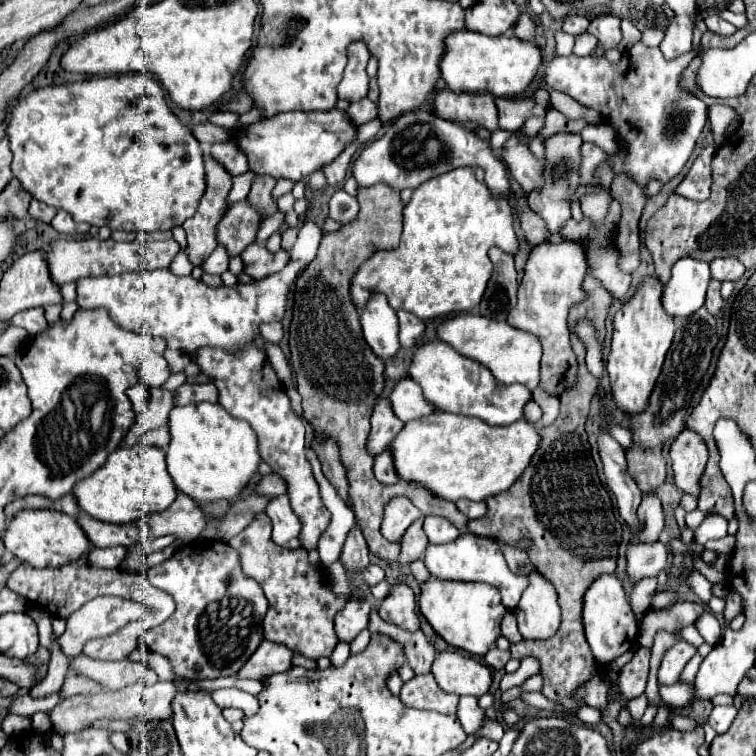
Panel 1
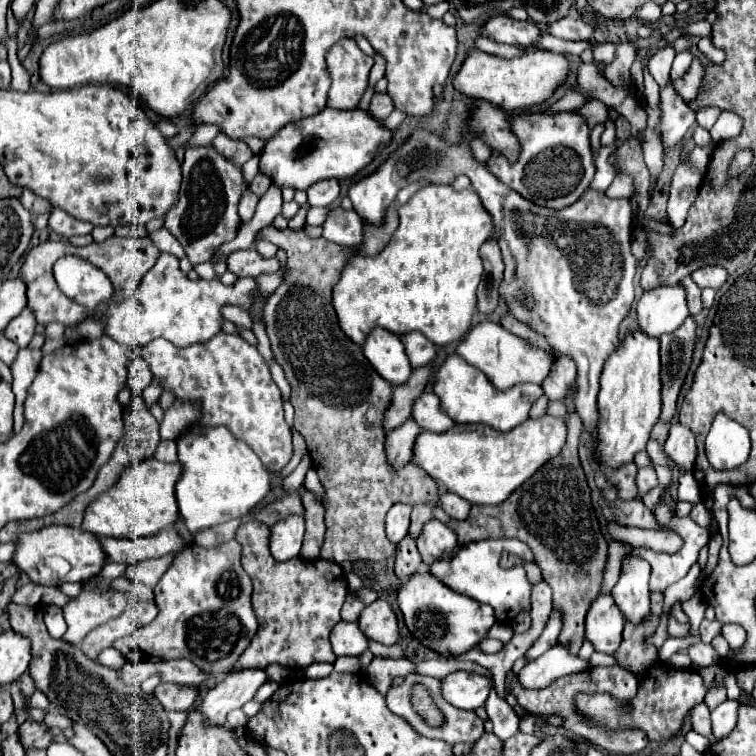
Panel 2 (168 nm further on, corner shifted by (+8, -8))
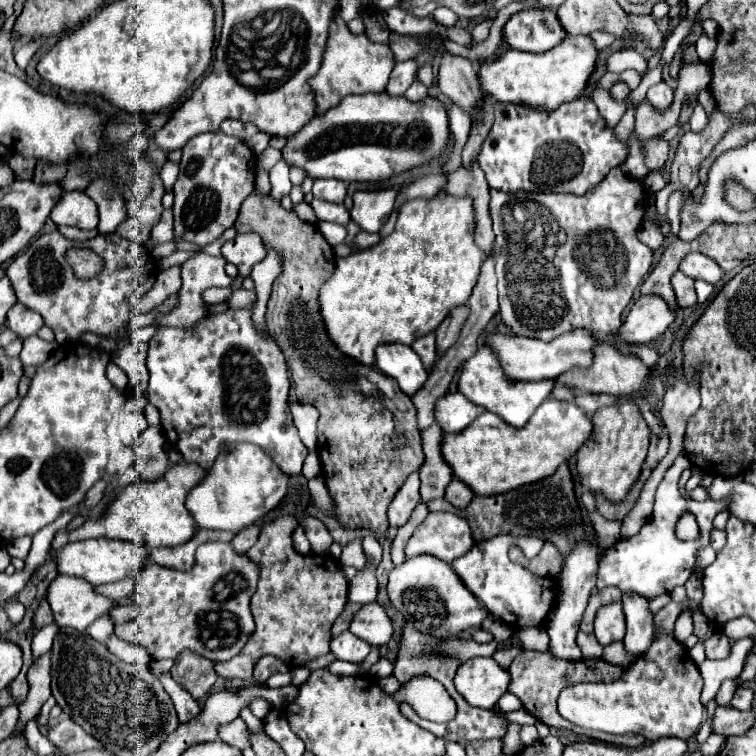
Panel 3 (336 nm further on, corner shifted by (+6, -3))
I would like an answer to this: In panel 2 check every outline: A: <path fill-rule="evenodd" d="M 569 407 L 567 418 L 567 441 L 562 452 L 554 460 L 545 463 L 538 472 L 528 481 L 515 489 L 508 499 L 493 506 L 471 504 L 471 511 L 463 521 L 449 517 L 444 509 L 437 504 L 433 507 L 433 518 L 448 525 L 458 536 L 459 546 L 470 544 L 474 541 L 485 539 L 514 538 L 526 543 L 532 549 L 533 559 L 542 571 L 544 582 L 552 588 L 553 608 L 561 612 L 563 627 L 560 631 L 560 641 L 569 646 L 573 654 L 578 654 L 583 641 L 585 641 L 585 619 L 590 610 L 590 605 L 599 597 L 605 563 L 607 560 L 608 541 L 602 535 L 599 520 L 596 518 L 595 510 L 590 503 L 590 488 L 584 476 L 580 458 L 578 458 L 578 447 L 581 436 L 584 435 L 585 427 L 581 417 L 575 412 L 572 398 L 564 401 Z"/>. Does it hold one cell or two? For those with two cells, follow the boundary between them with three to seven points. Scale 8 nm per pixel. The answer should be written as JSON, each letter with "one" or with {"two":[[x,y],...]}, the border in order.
{"A":"one"}

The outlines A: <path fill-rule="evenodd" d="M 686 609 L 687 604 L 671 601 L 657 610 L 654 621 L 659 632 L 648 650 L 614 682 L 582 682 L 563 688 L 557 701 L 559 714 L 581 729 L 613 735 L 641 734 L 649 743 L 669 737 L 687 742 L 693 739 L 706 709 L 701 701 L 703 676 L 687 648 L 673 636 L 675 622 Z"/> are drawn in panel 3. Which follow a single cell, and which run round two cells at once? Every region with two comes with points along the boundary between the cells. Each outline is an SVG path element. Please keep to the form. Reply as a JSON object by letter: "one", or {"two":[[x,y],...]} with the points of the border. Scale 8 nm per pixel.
{"A":"one"}

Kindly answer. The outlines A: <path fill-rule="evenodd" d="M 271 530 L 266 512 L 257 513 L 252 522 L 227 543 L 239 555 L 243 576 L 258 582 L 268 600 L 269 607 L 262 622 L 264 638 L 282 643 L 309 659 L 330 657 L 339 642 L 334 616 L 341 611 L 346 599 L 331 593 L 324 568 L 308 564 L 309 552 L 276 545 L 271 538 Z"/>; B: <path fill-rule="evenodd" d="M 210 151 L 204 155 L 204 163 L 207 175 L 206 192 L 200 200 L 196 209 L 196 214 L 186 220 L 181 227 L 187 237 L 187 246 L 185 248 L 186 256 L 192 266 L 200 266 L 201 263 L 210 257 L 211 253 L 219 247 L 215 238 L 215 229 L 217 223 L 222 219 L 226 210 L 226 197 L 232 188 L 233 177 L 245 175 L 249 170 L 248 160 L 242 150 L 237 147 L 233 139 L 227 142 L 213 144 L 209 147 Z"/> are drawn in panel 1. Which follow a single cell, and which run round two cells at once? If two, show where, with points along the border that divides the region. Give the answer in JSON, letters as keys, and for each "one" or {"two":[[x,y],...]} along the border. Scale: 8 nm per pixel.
{"A":"one","B":{"two":[[207,154],[220,165],[232,177]]}}

